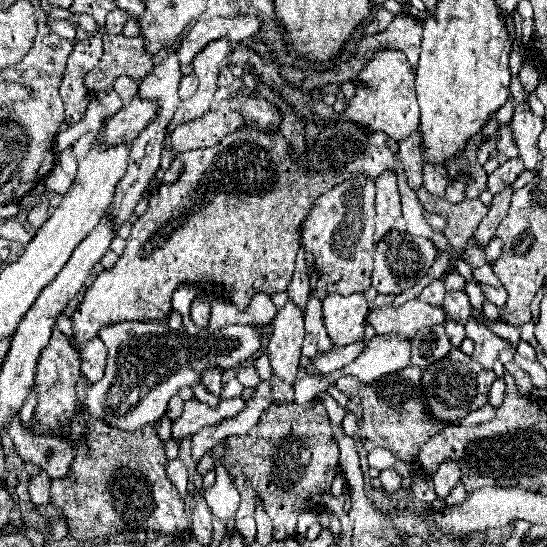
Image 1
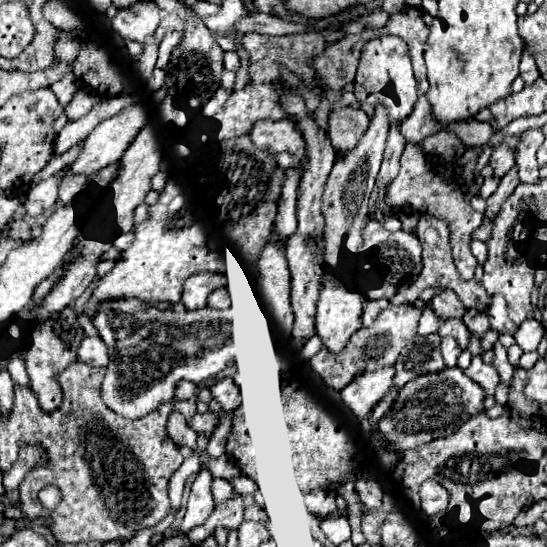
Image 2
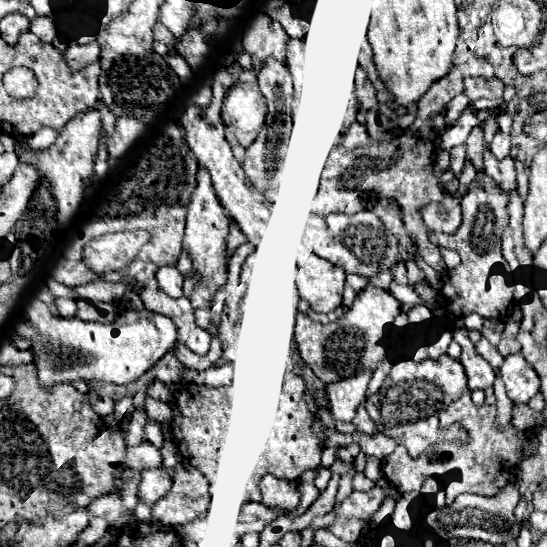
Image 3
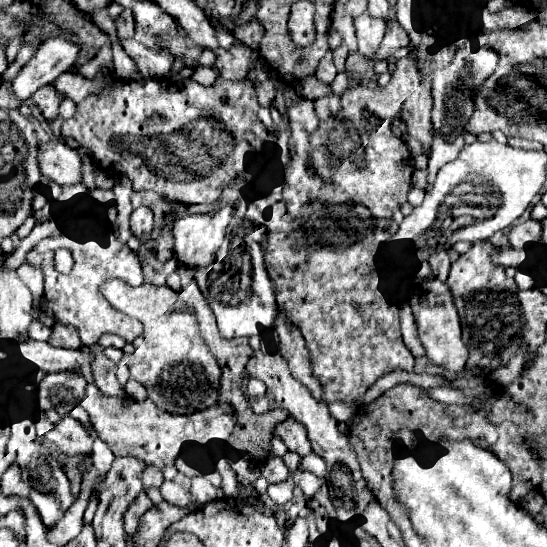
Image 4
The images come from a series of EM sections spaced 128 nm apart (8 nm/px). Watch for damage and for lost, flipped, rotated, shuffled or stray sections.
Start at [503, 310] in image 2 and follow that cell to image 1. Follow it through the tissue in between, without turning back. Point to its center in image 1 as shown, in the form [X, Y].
[485, 275]

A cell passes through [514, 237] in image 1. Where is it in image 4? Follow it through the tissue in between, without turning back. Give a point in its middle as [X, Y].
[74, 299]

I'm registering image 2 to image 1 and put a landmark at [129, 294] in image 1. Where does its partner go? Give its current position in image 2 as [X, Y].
[137, 286]

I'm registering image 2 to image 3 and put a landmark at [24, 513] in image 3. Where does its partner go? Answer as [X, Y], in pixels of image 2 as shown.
[94, 532]

